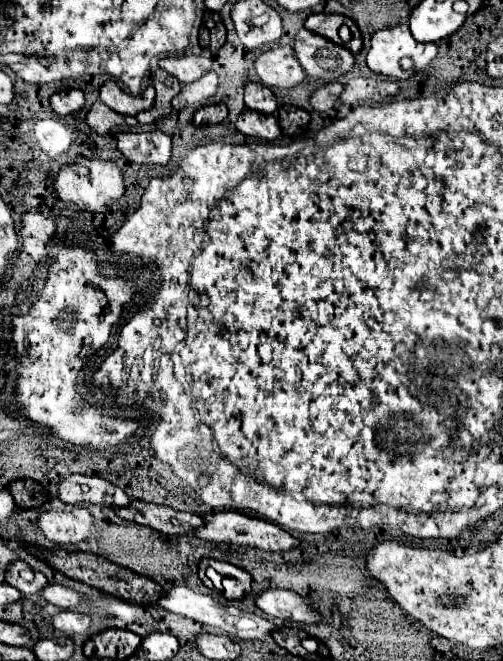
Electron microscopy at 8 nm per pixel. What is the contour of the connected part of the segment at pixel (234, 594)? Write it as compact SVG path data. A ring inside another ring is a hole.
M203 558L199 562L199 578L201 580L205 580L205 568L207 566L213 566L219 574L223 574L223 596L227 600L241 600L251 592L253 578L249 572L245 572L237 566L231 566L229 562L221 562L215 558Z

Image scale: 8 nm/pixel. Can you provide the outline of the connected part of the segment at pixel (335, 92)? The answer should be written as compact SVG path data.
M329 82L325 86L321 86L313 96L311 96L311 104L317 112L329 112L331 108L335 108L341 92L343 92L343 84L341 82Z

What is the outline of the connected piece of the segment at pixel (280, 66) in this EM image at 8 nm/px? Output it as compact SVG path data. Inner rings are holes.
M291 46L273 48L261 54L255 60L255 68L261 82L269 88L293 88L307 76Z

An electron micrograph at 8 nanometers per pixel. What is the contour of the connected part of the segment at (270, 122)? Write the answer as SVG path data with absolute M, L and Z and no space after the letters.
M245 110L237 120L237 130L247 136L263 138L263 140L277 140L281 136L281 126L275 114L263 114L255 110Z

